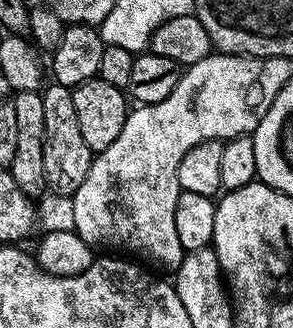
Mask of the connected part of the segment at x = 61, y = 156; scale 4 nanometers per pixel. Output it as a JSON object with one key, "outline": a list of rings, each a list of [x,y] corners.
{"outline":[[[50,84],[50,89],[46,88],[41,93],[43,99],[43,171],[45,172],[45,184],[52,192],[59,195],[72,197],[75,191],[87,179],[87,171],[91,167],[95,154],[87,147],[87,142],[83,140],[83,135],[79,131],[79,119],[75,116],[75,99],[72,89],[66,85]]]}

